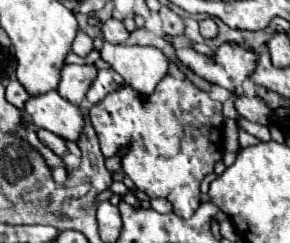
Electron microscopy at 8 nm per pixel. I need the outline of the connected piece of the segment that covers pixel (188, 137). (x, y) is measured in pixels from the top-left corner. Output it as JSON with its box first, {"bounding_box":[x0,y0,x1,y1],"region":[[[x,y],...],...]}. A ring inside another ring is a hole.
{"bounding_box":[91,64,221,218],"region":[[[169,64],[167,78],[159,82],[151,98],[139,98],[135,90],[125,86],[91,106],[91,122],[105,158],[117,156],[117,150],[127,146],[129,152],[121,158],[125,176],[149,198],[167,198],[173,204],[173,212],[181,218],[191,218],[199,208],[199,182],[205,174],[213,172],[215,160],[221,160],[221,154],[213,146],[221,136],[221,104],[213,102],[205,110],[203,102],[213,100],[209,100],[207,92],[197,90],[177,64]],[[199,116],[205,122],[199,122]]]}

